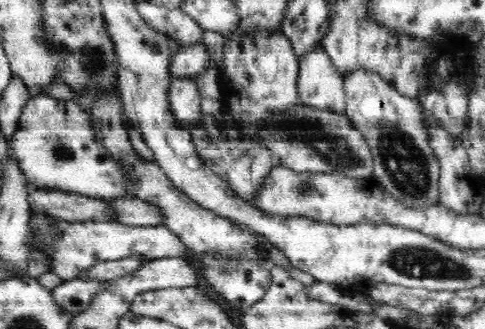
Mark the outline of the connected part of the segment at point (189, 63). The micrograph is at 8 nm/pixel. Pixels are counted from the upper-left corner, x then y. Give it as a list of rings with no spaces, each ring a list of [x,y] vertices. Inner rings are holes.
[[[202,40],[190,45],[182,45],[178,53],[170,59],[170,73],[173,80],[195,78],[206,73],[210,67],[210,57]]]

